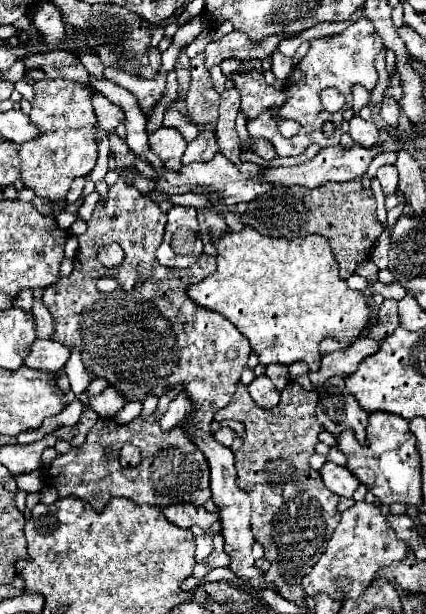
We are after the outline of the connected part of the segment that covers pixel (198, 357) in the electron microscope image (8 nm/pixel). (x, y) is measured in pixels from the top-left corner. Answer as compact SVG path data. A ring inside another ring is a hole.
M118 179L114 187L108 191L106 203L98 203L94 209L92 219L88 221L88 231L78 239L80 247L74 257L74 269L68 277L58 279L54 285L44 289L44 305L50 309L56 331L52 335L54 341L64 343L66 347L78 347L84 365L92 367L98 377L106 377L112 387L120 389L128 401L144 401L146 395L164 395L168 393L178 381L184 383L184 393L196 403L196 413L186 419L186 433L194 435L194 443L202 453L206 455L210 463L210 489L212 489L212 501L220 509L220 523L222 523L222 535L226 539L226 553L230 555L232 563L230 569L238 579L244 579L246 585L252 589L270 589L270 585L264 581L264 571L254 567L252 557L252 545L254 537L250 531L250 497L246 491L238 489L236 485L236 467L234 467L234 453L226 449L222 443L218 443L210 431L210 423L214 419L214 413L224 409L240 381L242 369L248 363L248 355L252 353L252 347L248 339L224 317L216 311L206 311L206 307L198 307L192 299L186 295L186 287L192 283L198 283L200 279L208 277L216 271L216 259L208 255L200 255L198 263L194 263L188 269L170 269L162 267L156 259L156 249L160 247L164 237L164 213L162 209L152 203L148 197L144 197L136 187L130 187L126 179ZM116 241L122 245L126 257L124 263L118 267L104 267L96 253L102 245ZM100 277L112 277L118 281L118 287L110 293L102 293L96 289L96 281Z

